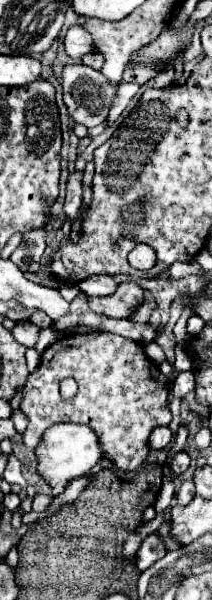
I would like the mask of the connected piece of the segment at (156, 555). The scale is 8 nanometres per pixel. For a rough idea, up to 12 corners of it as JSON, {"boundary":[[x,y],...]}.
{"boundary":[[149,535],[137,551],[137,571],[149,569],[165,545]]}

